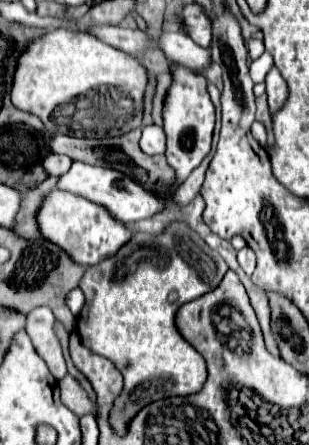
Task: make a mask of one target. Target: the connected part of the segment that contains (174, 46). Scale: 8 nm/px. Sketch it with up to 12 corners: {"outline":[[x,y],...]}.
{"outline":[[162,33],[156,45],[172,61],[200,73],[210,51],[184,33]]}

